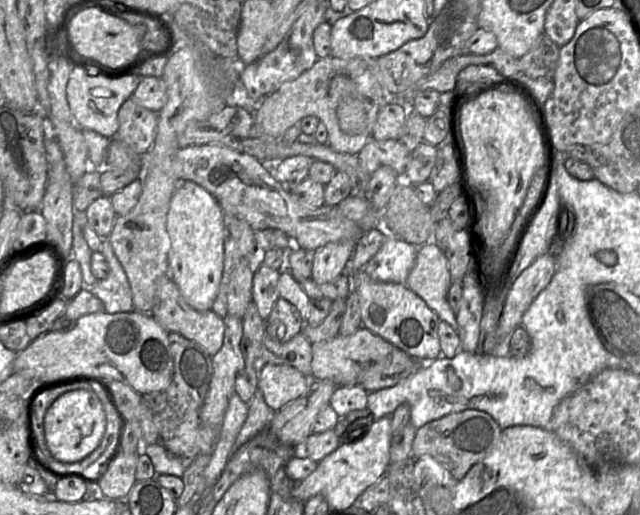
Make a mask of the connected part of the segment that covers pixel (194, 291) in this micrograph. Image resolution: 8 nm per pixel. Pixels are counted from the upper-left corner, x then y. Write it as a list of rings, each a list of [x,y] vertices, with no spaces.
[[[179,181],[167,213],[169,275],[185,301],[197,311],[211,310],[224,259],[224,212],[217,200],[194,181]]]

